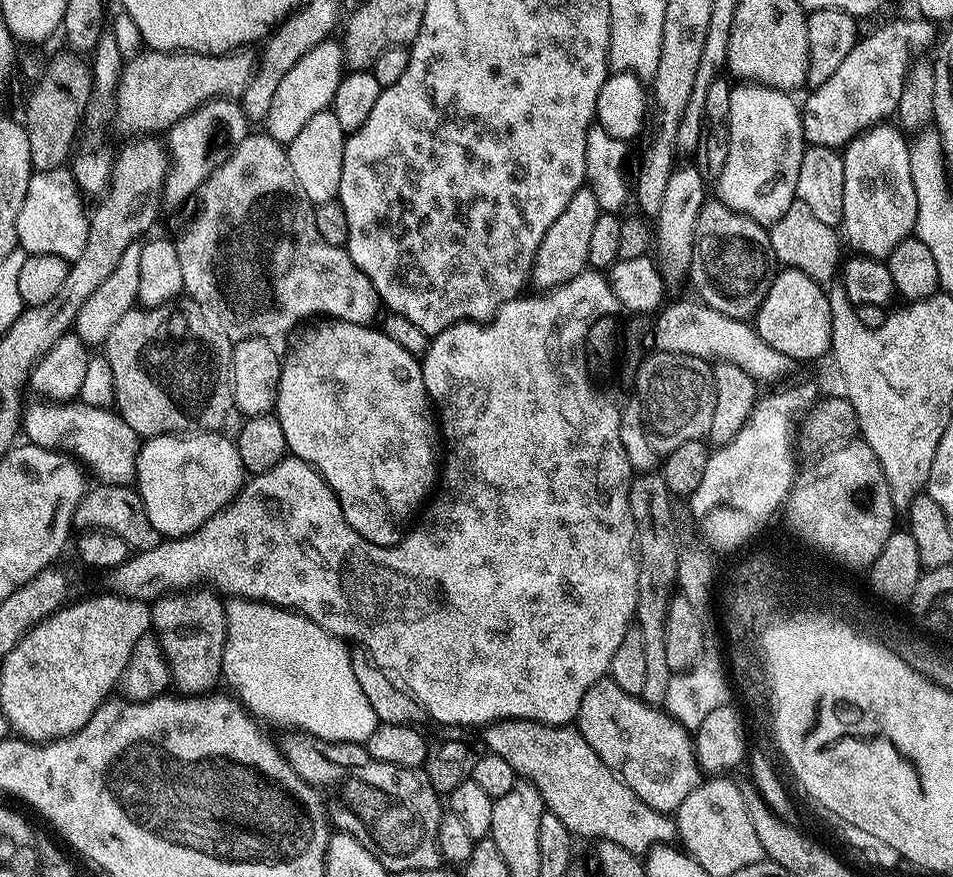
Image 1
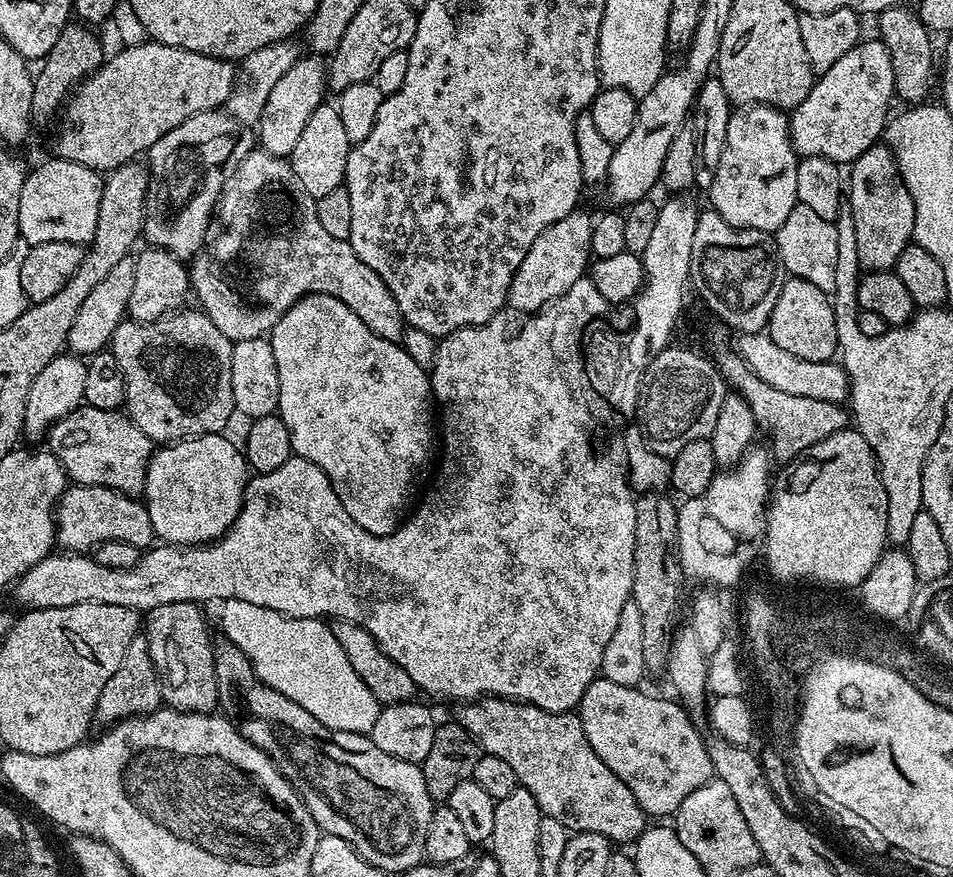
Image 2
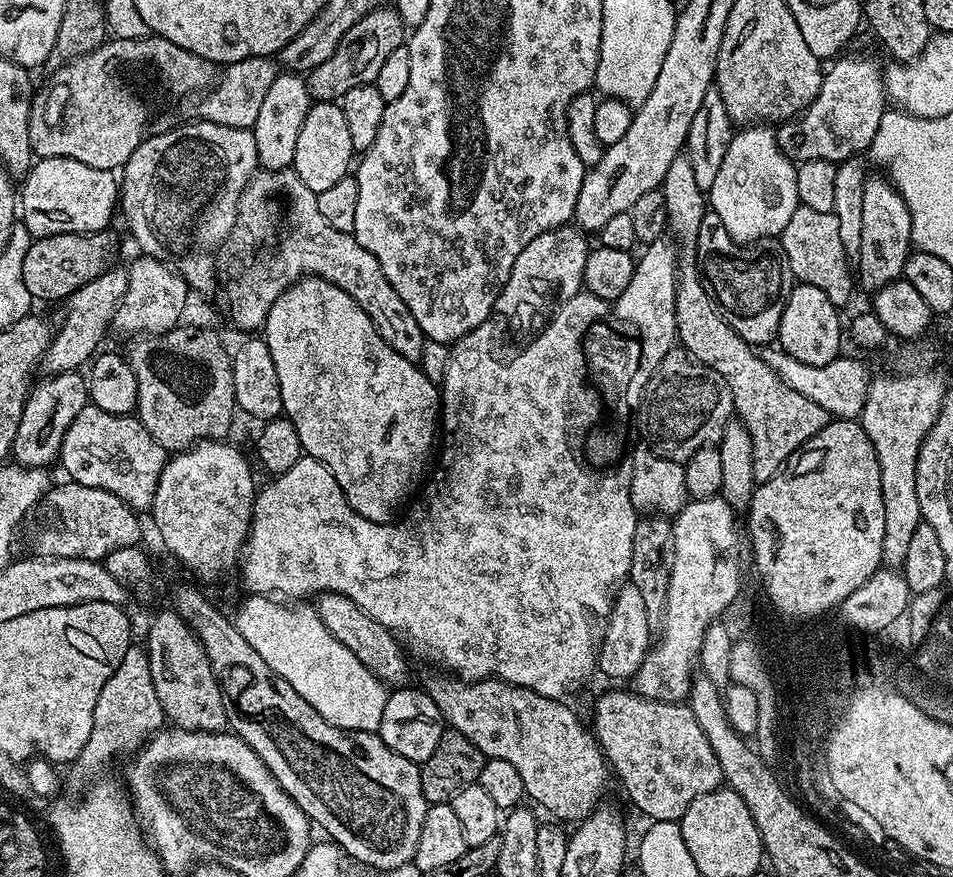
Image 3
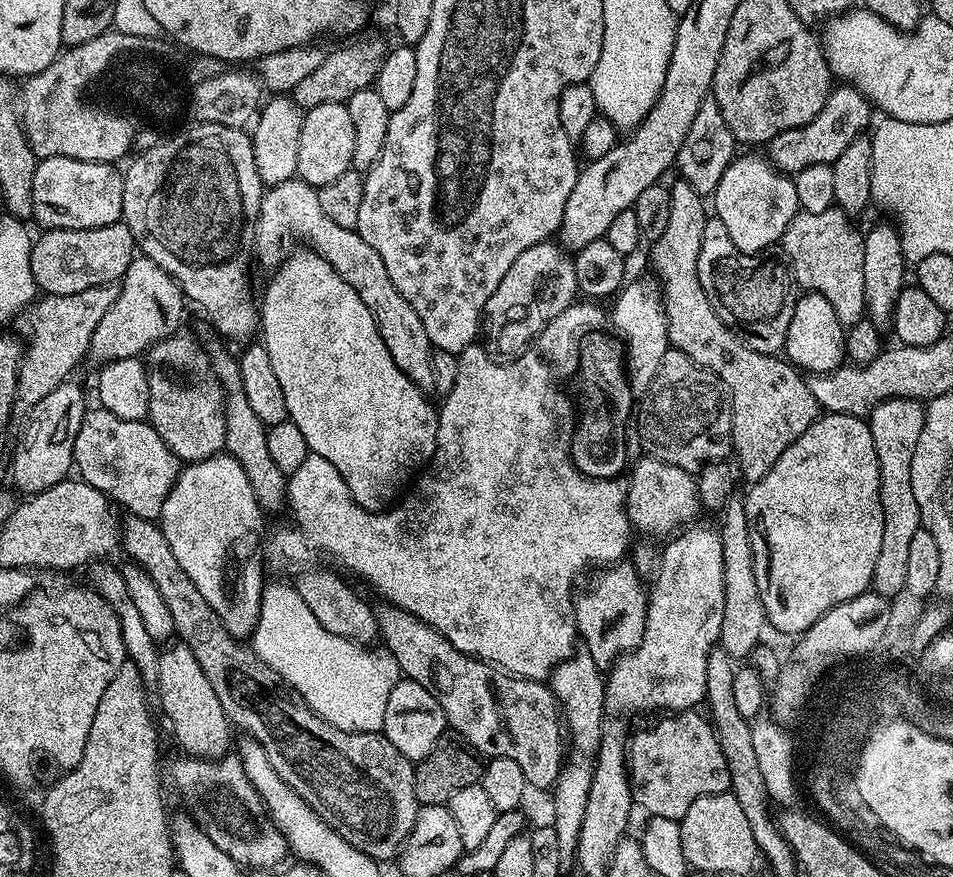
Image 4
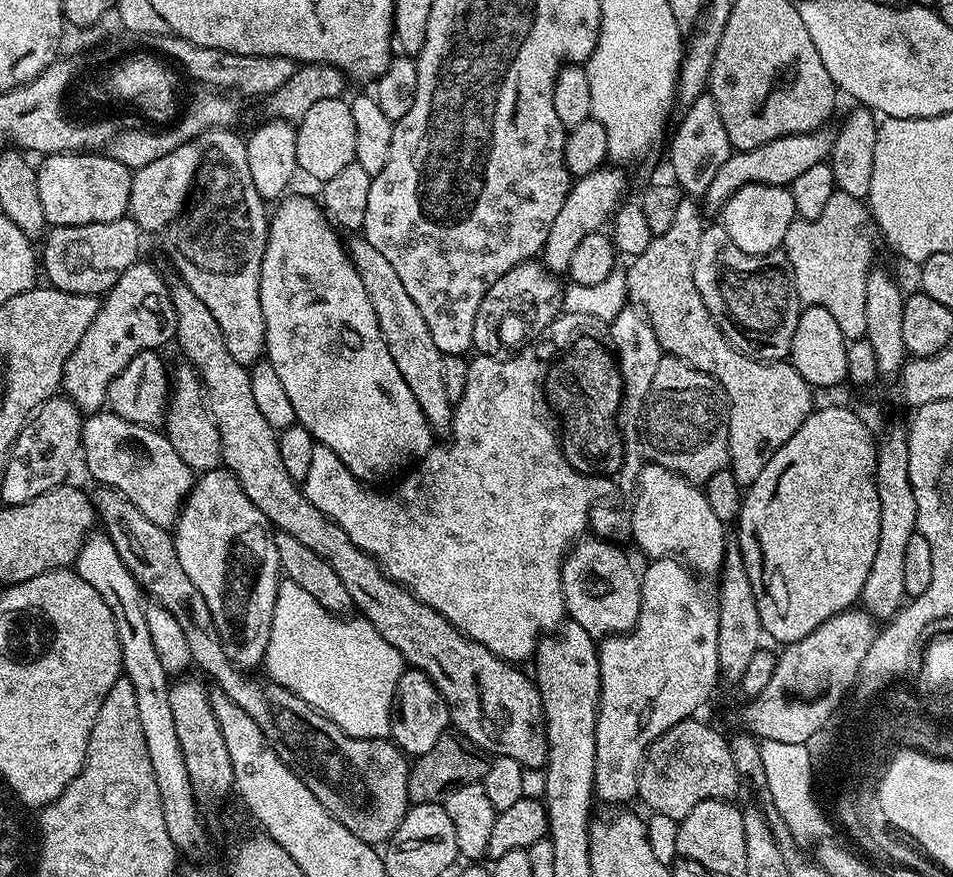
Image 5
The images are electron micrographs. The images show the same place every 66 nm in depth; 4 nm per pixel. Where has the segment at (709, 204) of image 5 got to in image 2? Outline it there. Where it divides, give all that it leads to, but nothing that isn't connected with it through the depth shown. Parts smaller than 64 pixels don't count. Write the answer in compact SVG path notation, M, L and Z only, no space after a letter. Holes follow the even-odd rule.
M879 38L861 39L860 43L850 50L850 54L838 58L838 62L830 66L830 70L819 73L815 77L810 94L802 98L799 106L791 109L788 116L788 137L792 139L792 148L797 157L821 156L841 166L851 165L853 160L874 147L885 135L886 125L890 119L888 107L895 96L894 66L890 62L888 47Z

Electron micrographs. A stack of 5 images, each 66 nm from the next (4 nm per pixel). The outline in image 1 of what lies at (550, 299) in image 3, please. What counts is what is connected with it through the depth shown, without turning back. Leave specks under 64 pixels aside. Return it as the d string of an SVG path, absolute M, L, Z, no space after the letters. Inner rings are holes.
M587 186L579 188L574 198L570 198L570 206L566 206L566 210L558 214L554 226L546 230L546 238L542 238L538 246L530 275L531 287L536 287L533 289L551 290L559 284L570 282L578 273L588 268L586 258L588 243L592 236L594 222L598 222L600 214L600 207L592 191Z

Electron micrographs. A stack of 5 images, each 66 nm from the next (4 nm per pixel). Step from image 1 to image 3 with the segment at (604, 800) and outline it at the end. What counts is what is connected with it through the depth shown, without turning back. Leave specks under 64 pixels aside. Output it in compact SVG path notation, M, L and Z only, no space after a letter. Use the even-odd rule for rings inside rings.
M452 674L443 675L426 677L422 687L438 706L445 725L451 731L461 732L487 759L502 758L502 762L512 763L522 778L525 797L532 799L533 805L541 804L552 815L549 817L560 822L579 822L598 807L600 791L608 776L610 780L610 768L595 735L584 729L568 702L534 694L534 690L507 684L499 678L469 682Z

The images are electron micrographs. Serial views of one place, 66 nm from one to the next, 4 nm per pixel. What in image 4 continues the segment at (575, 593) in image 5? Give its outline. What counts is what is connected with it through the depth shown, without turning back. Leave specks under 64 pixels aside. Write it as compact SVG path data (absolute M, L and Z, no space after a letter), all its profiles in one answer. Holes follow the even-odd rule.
M620 562L597 572L600 573L588 584L588 596L575 597L576 630L583 651L594 658L600 669L608 670L621 656L633 652L638 642L642 642L642 634L646 630L648 593L645 581L631 563Z

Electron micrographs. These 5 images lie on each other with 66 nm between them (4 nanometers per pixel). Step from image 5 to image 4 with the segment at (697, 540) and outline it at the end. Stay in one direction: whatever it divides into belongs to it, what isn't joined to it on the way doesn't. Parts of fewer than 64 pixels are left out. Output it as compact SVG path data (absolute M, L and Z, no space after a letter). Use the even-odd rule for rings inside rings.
M644 454L641 457L637 464L635 461L631 465L632 477L627 477L626 480L629 525L635 531L637 528L640 534L648 538L671 537L681 526L691 525L695 521L692 519L695 518L696 511L701 511L702 505L696 493L695 475L682 470L682 466L670 466L670 462L662 462L653 456Z

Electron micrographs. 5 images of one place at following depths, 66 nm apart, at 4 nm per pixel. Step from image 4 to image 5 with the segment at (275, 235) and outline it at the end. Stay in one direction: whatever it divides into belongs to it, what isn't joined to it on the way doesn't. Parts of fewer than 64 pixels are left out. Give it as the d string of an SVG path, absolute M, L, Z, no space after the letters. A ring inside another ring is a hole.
M356 239L350 244L352 265L358 270L362 284L370 294L382 330L382 338L390 350L390 358L394 358L398 374L406 378L406 386L410 386L414 402L422 406L422 414L426 414L433 433L447 433L452 427L454 400L446 390L446 377L443 373L445 355L438 350L438 346L434 346L434 337L430 335L430 329L427 328L418 306L410 298L406 286L402 286L398 279L394 266L390 266L390 262L386 262L386 257L378 254L378 250L374 250L374 246L370 246L368 240Z

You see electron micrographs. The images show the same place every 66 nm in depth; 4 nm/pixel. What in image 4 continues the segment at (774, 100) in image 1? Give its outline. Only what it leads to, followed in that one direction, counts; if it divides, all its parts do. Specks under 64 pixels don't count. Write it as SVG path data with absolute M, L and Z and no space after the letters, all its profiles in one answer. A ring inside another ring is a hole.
M737 155L726 170L726 174L722 174L722 182L718 182L714 193L715 219L720 220L722 226L726 226L726 234L730 234L730 242L734 242L738 250L753 254L760 254L771 249L768 248L771 244L779 245L784 239L786 226L790 226L796 213L801 211L795 179L777 170L775 164L769 162L763 155L760 156Z

